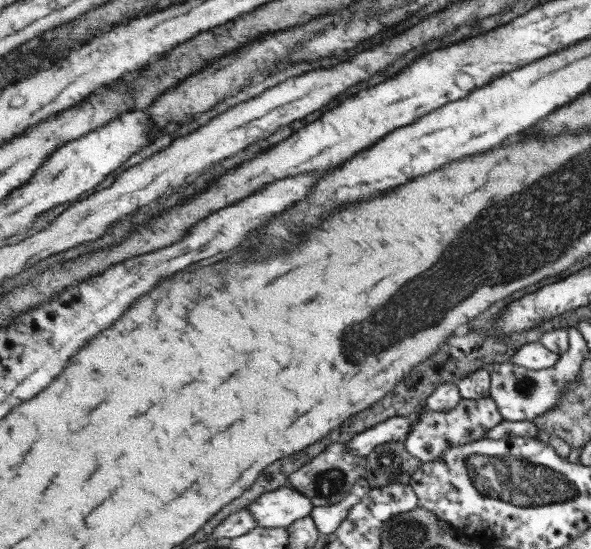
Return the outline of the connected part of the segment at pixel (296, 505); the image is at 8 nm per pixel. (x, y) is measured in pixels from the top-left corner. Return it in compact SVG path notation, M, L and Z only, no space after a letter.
M290 486L264 493L248 506L258 526L264 528L288 528L296 520L312 514L312 500Z

